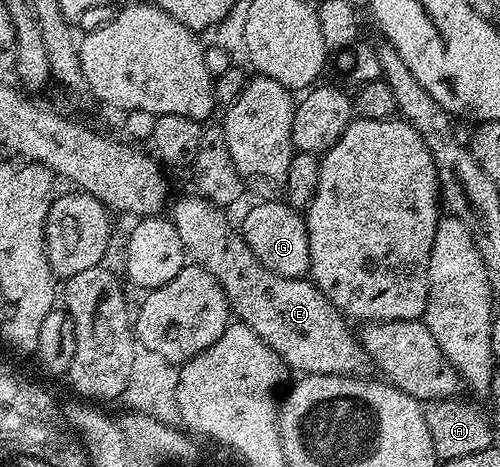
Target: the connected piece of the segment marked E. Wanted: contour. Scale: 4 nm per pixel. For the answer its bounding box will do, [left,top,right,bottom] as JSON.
[169,195,372,377]

